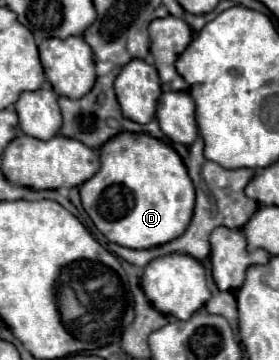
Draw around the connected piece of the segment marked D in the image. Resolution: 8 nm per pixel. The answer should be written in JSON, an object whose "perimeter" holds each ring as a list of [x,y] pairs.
{"perimeter":[[[119,133],[101,147],[101,169],[79,187],[81,203],[95,227],[113,243],[149,249],[179,237],[195,207],[195,189],[181,157],[147,133]]]}

